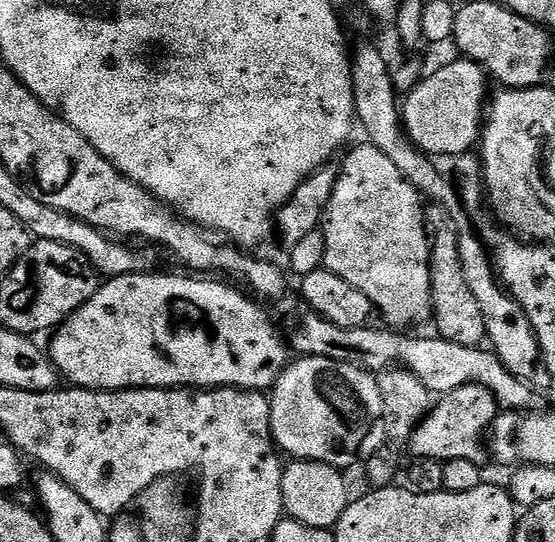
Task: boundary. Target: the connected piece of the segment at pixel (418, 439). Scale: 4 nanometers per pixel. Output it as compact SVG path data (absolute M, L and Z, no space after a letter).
M477 384L463 385L442 395L423 416L409 441L412 452L421 460L448 462L450 459L465 459L481 466L487 460L485 437L499 407L485 387Z

